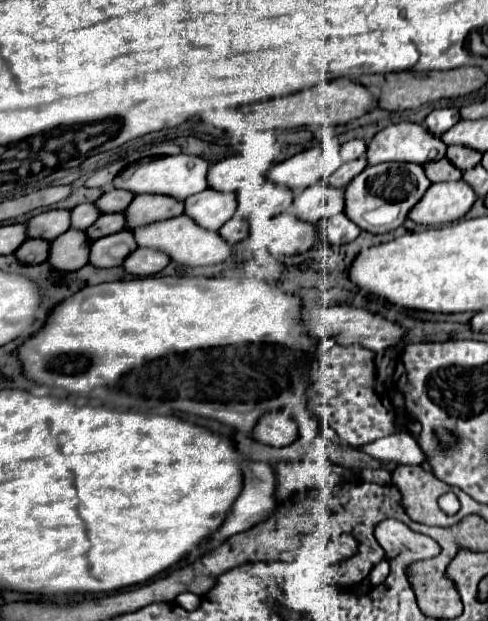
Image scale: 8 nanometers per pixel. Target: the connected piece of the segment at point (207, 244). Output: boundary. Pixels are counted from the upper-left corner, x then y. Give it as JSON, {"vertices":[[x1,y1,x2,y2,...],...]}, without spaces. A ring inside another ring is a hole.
{"vertices":[[188,215,164,219,162,223,148,223,148,227,138,227,138,229,134,229,134,237,140,247,156,247,156,249,168,253,170,259,174,259,182,265,190,265,190,267,222,263,232,253,232,245,226,243,226,239,222,239,218,235,218,231,208,231,208,229,200,227]]}

